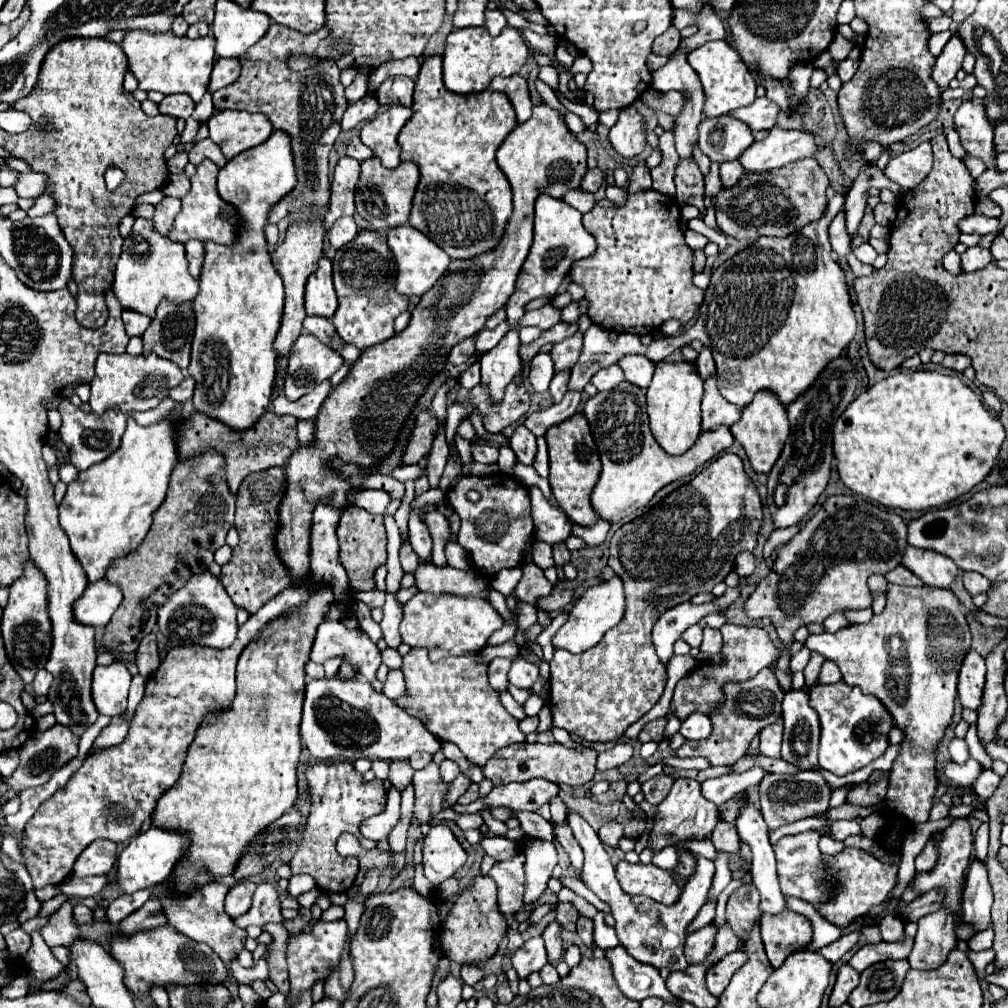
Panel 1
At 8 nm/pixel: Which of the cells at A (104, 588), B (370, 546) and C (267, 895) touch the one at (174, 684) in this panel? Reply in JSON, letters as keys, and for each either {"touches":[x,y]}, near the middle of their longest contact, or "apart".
{"A":"apart","B":{"touches":[339,552]},"C":"apart"}

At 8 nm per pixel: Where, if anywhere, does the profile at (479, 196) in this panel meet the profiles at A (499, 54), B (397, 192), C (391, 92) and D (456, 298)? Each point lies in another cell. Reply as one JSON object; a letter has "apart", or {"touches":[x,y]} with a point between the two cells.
{"A":{"touches":[452,90]},"B":{"touches":[416,186]},"C":{"touches":[413,92]},"D":{"touches":[511,199]}}

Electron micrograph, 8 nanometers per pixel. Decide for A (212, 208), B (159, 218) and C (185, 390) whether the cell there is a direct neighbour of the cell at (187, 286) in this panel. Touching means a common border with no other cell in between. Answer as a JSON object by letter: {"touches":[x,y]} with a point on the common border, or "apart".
{"A":{"touches":[174,240]},"B":{"touches":[157,230]},"C":"apart"}

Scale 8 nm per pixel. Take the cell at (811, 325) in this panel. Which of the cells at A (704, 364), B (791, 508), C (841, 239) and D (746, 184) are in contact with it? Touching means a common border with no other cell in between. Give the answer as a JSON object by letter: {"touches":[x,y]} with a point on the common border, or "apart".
{"A":{"touches":[712,357]},"B":{"touches":[816,379]},"C":{"touches":[827,231]},"D":{"touches":[800,229]}}

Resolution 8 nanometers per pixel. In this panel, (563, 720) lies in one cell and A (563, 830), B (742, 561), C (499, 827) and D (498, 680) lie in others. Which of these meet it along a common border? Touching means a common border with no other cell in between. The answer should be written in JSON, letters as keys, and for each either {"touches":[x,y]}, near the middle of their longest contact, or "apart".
{"A":"apart","B":{"touches":[736,556]},"C":"apart","D":"apart"}

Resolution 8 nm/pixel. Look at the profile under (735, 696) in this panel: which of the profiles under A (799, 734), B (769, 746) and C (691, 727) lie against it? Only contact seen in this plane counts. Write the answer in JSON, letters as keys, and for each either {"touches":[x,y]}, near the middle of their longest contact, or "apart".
{"A":{"touches":[781,706]},"B":{"touches":[769,724]},"C":{"touches":[708,735]}}

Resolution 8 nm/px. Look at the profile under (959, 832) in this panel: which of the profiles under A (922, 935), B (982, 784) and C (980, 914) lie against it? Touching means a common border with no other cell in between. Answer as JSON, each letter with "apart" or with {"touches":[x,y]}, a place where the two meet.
{"A":{"touches":[952,910]},"B":"apart","C":{"touches":[960,899]}}

